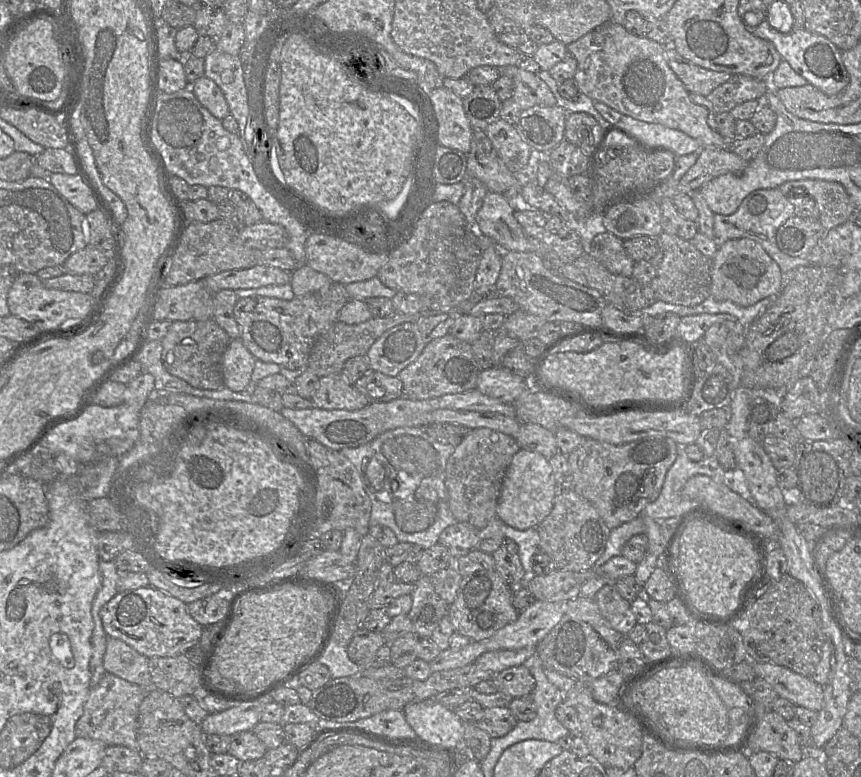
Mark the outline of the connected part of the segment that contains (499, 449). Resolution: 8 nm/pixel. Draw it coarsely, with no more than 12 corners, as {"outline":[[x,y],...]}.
{"outline":[[470,429],[448,459],[457,522],[496,517],[516,440]]}

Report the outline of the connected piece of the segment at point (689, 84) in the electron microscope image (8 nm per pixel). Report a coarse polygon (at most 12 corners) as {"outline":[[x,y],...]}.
{"outline":[[665,46],[669,67],[690,94],[707,97],[732,75],[703,69]]}

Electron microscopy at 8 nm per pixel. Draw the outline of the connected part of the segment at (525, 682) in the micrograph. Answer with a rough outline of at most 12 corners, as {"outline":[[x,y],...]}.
{"outline":[[525,665],[493,677],[498,691],[512,698],[529,696],[535,678]]}

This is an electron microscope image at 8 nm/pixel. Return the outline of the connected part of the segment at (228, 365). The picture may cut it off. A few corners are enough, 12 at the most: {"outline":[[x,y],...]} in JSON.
{"outline":[[241,339],[222,358],[225,387],[249,389],[256,360]]}

